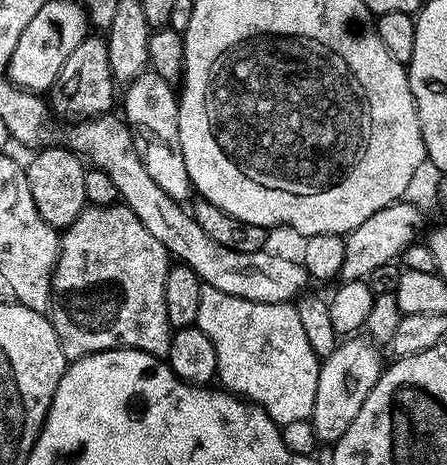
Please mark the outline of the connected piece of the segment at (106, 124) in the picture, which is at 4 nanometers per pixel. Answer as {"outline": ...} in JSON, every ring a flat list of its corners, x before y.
{"outline":[[113,115,95,116,70,123,73,124,70,128,62,130,60,143,90,161,93,159,92,163,96,167,111,174,111,182,115,182,118,197,137,215,139,222,151,230,151,235,163,242,174,261,186,264,204,287,223,290,223,294,251,302,287,304,296,301,308,289,305,287,311,284,311,277,300,259,292,260,289,256,280,256,270,250,240,252,219,246,219,242,215,242,215,238,211,238,203,226,199,226,192,211,187,210,184,203,172,200,155,182,155,178,147,174,147,166,143,166,139,158,128,124,120,115]]}

